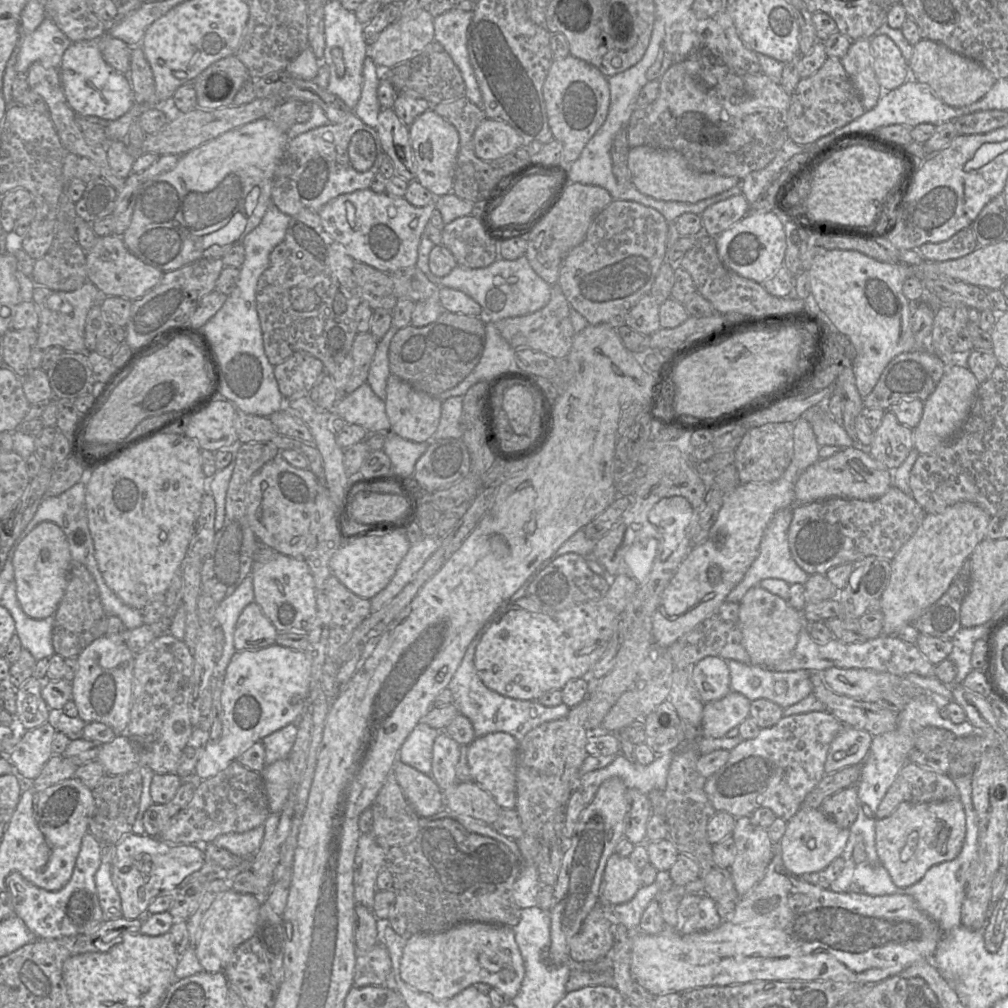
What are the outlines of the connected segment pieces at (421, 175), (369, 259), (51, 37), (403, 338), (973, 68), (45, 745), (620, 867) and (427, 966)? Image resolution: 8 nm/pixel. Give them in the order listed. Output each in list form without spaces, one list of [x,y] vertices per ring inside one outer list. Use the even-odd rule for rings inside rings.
[[[429,108],[409,126],[409,137],[416,181],[435,196],[453,192],[455,166],[459,151],[457,129],[432,108]]]
[[[366,188],[333,198],[318,211],[318,215],[325,231],[340,243],[352,258],[382,272],[392,273],[416,265],[421,237],[435,209],[435,201],[423,207],[416,207],[404,197],[391,196],[386,192],[376,193]]]
[[[44,19],[36,30],[24,38],[15,65],[16,71],[26,74],[35,62],[60,70],[63,54],[71,43],[51,19]]]
[[[443,311],[439,318],[424,327],[408,325],[399,329],[388,350],[391,374],[428,395],[439,395],[462,382],[480,361],[486,343],[487,321],[482,317]]]
[[[921,39],[913,45],[909,67],[910,78],[927,84],[945,104],[955,108],[977,102],[989,92],[996,81],[993,74],[982,64],[928,39]]]
[[[50,723],[26,731],[13,752],[3,757],[7,757],[25,779],[34,780],[53,755],[51,746],[55,733]]]
[[[612,854],[603,873],[600,898],[610,905],[630,901],[641,887],[640,872],[629,857]]]
[[[481,922],[459,923],[439,933],[417,934],[407,939],[400,961],[400,975],[413,989],[437,999],[450,999],[476,983],[488,984],[499,990],[507,1001],[521,988],[525,974],[524,962],[515,941],[513,927]]]

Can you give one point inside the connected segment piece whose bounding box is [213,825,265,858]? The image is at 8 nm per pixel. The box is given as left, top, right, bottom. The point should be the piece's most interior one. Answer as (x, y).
(246, 844)

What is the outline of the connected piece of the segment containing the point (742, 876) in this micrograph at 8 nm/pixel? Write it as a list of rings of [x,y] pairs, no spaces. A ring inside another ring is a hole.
[[[750,816],[736,818],[731,836],[735,842],[735,857],[729,869],[741,897],[764,877],[773,856],[773,842],[767,829],[754,825]]]

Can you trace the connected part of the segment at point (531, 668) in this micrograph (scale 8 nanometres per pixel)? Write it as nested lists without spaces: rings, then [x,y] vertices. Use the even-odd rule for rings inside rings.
[[[634,573],[620,574],[615,577],[606,595],[594,601],[587,601],[564,610],[544,610],[528,597],[506,604],[491,620],[490,627],[482,636],[475,649],[474,666],[486,687],[513,699],[538,699],[552,690],[561,690],[573,679],[588,677],[591,668],[601,657],[613,635],[614,629],[627,604],[639,587]]]

